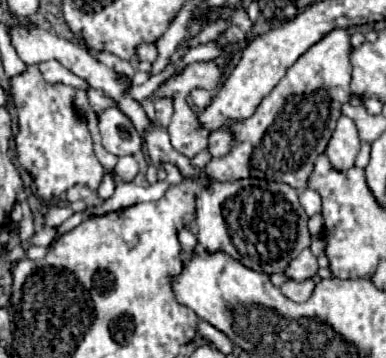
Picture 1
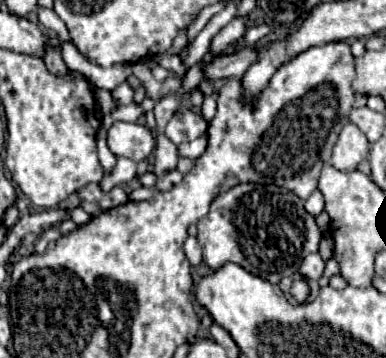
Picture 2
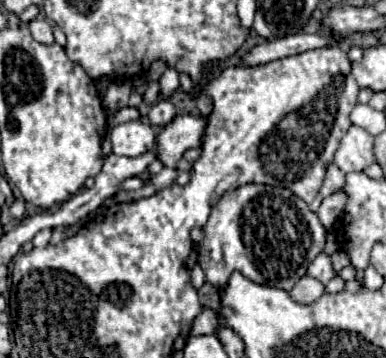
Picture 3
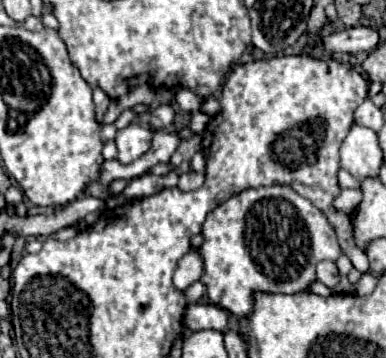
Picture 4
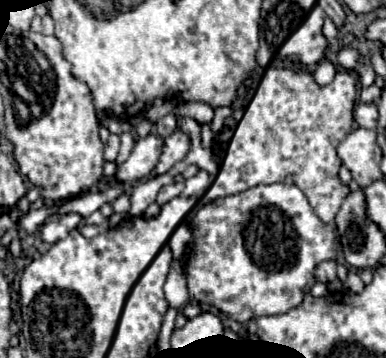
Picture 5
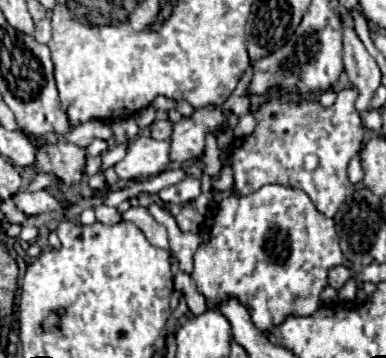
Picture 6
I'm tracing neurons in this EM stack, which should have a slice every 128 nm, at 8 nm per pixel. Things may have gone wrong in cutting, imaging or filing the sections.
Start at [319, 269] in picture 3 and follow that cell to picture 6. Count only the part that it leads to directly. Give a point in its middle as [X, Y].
[339, 276]

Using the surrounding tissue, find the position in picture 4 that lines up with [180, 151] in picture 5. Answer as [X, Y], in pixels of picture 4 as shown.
[173, 147]

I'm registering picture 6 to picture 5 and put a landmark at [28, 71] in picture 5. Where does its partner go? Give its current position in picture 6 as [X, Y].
[23, 69]

